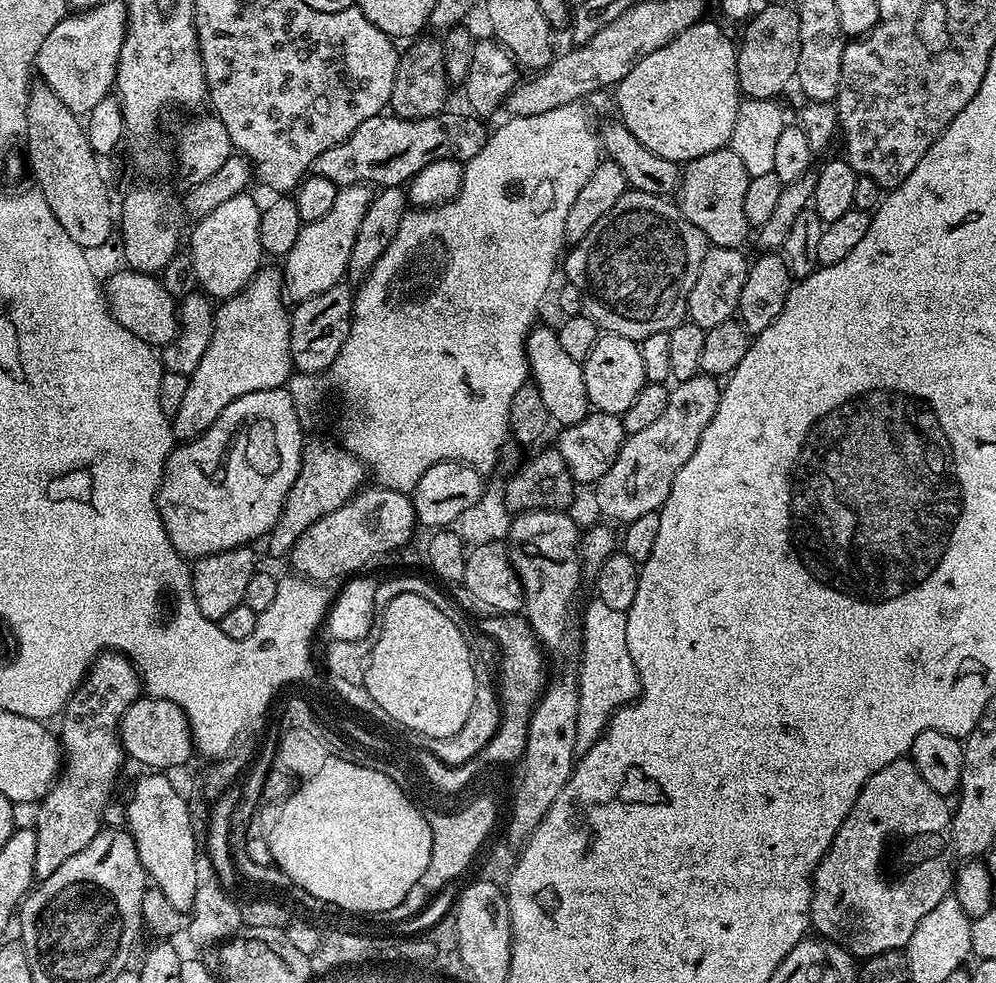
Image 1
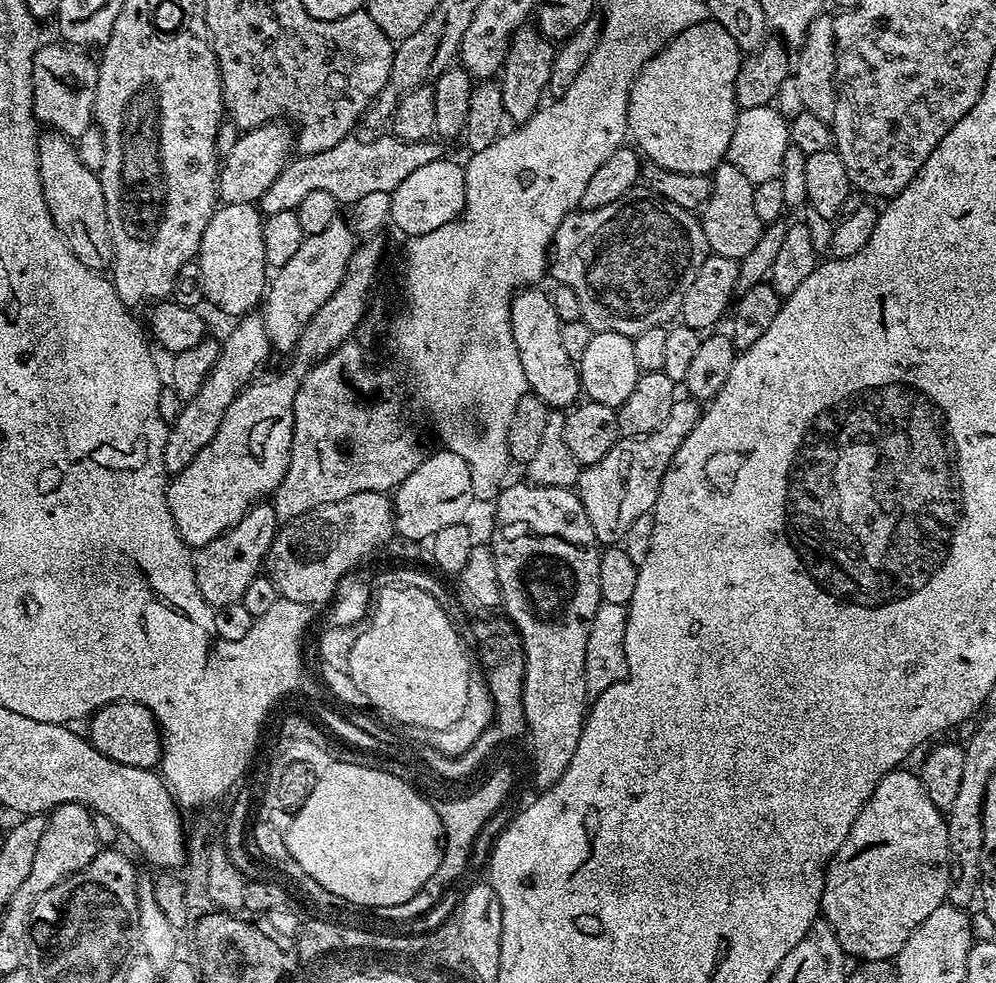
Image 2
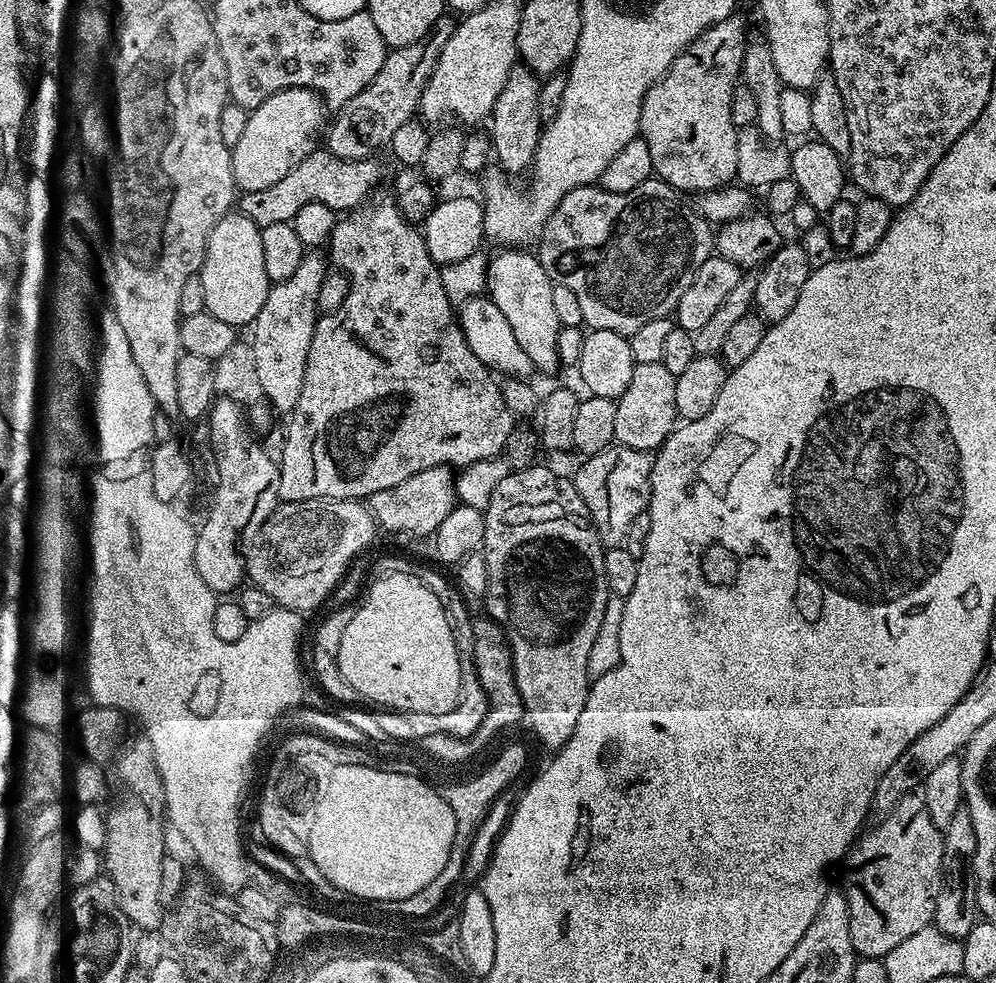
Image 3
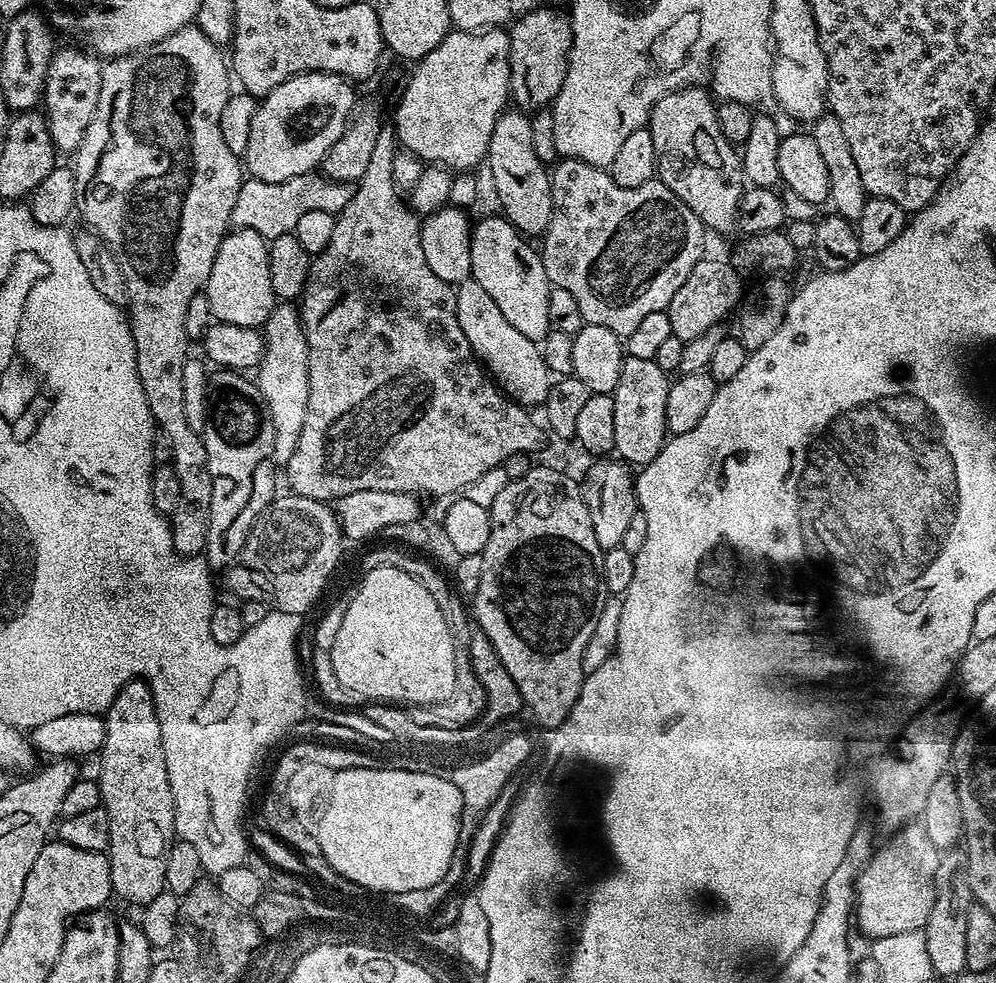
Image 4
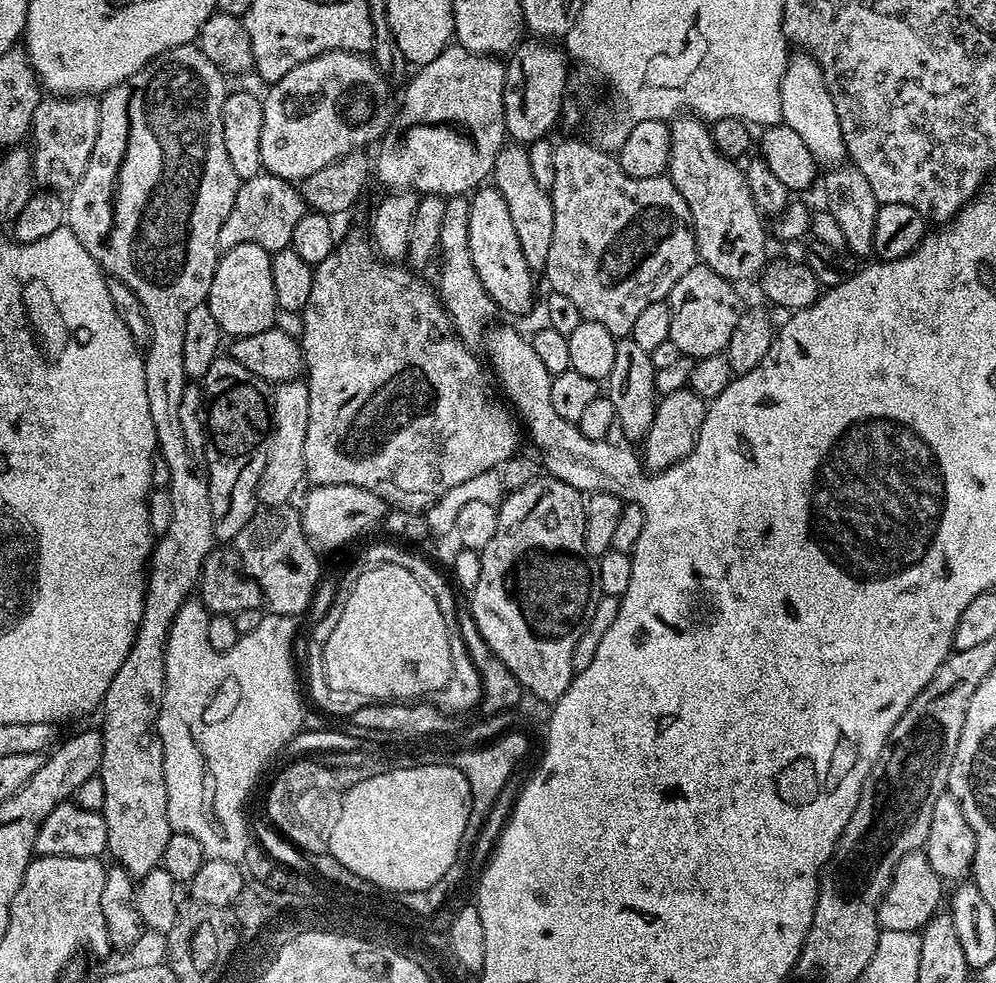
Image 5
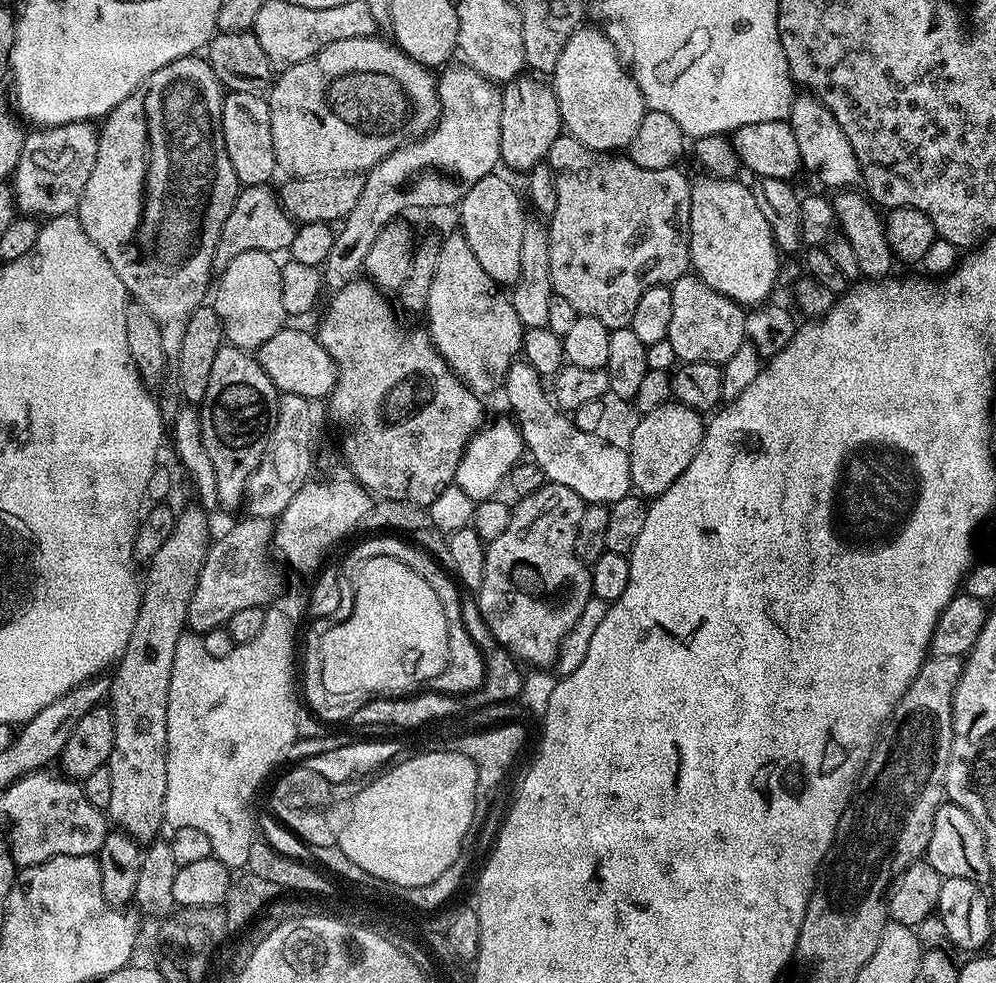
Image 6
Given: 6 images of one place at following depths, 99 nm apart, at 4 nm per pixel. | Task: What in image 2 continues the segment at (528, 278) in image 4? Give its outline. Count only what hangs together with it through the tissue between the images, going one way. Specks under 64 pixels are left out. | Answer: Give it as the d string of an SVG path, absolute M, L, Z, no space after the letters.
M529 286L516 293L512 298L512 337L514 346L520 355L522 370L526 374L526 382L531 395L537 396L543 404L547 404L552 410L568 410L581 399L580 370L577 361L566 354L562 346L562 324L554 310L554 302L547 291L539 292L536 286Z

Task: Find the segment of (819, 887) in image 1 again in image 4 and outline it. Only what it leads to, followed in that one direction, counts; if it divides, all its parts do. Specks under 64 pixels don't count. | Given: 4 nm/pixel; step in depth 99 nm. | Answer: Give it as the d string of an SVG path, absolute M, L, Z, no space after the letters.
M913 822L897 831L889 844L881 843L856 880L854 924L869 941L890 934L918 932L926 926L936 901L936 875L941 849L926 838L926 830Z

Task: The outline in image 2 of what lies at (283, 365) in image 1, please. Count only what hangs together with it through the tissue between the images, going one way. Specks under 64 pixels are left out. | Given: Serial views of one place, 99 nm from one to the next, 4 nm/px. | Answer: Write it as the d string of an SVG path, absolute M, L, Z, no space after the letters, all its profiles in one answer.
M245 314L239 317L237 324L240 325L228 337L223 337L220 357L214 370L210 370L206 382L202 382L202 390L198 390L198 394L185 403L178 418L168 429L164 451L165 473L178 473L194 462L194 454L198 454L198 450L206 446L214 434L218 434L218 426L230 402L234 402L236 395L245 386L253 383L255 376L252 375L267 362L268 355L273 355L274 349L266 334L263 315Z

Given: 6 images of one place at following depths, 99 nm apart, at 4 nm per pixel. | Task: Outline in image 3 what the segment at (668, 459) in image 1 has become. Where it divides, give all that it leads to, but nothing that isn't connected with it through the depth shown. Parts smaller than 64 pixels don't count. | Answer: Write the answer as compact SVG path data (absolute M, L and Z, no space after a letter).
M613 443L587 457L583 461L585 464L574 475L578 494L582 502L586 502L591 527L596 529L605 549L623 545L630 530L630 522L634 522L638 514L648 511L648 500L652 496L653 459L653 453Z

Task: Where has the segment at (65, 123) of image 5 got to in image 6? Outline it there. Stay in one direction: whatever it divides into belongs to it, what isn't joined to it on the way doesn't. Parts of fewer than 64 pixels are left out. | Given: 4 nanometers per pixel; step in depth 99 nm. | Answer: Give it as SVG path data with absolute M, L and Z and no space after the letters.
M85 122L32 132L25 135L18 166L10 177L15 207L20 212L24 211L23 215L28 218L51 218L75 213L86 178L90 178L90 170L94 170L98 154L97 129Z

